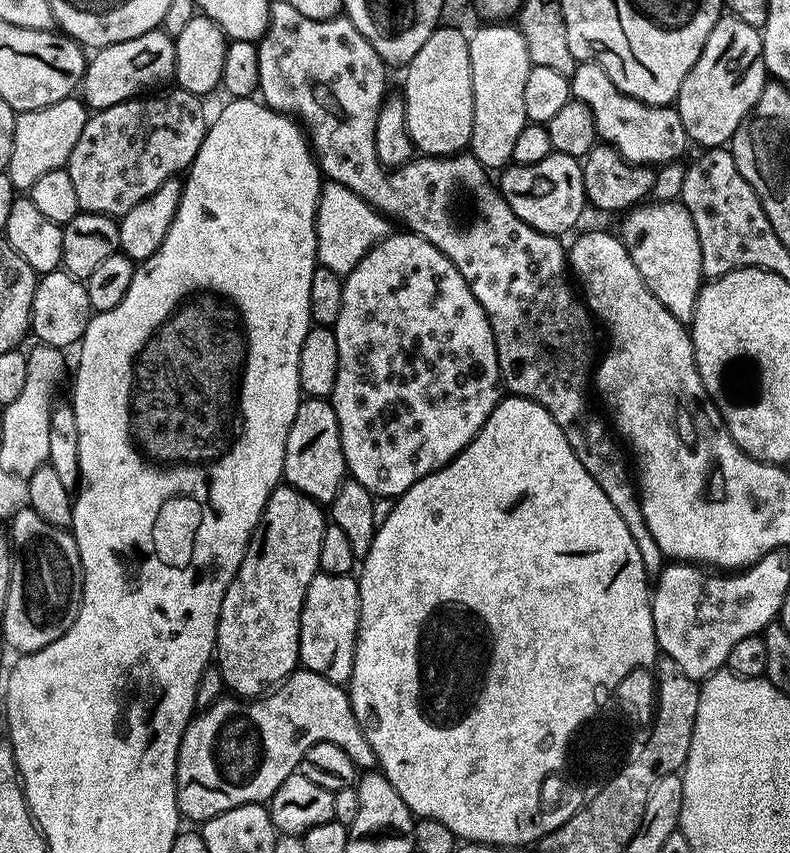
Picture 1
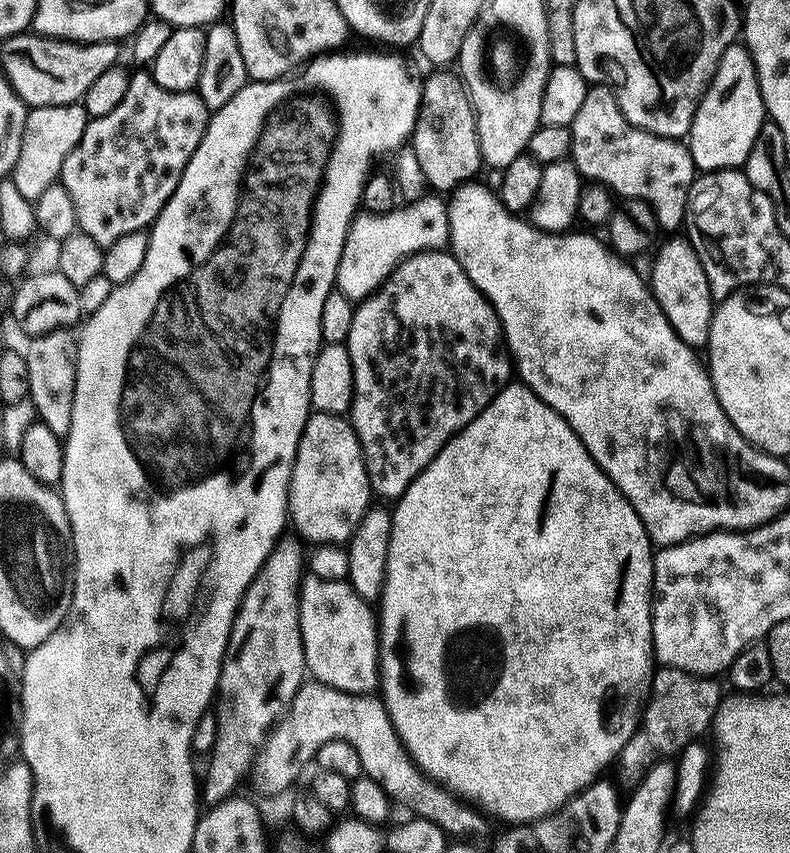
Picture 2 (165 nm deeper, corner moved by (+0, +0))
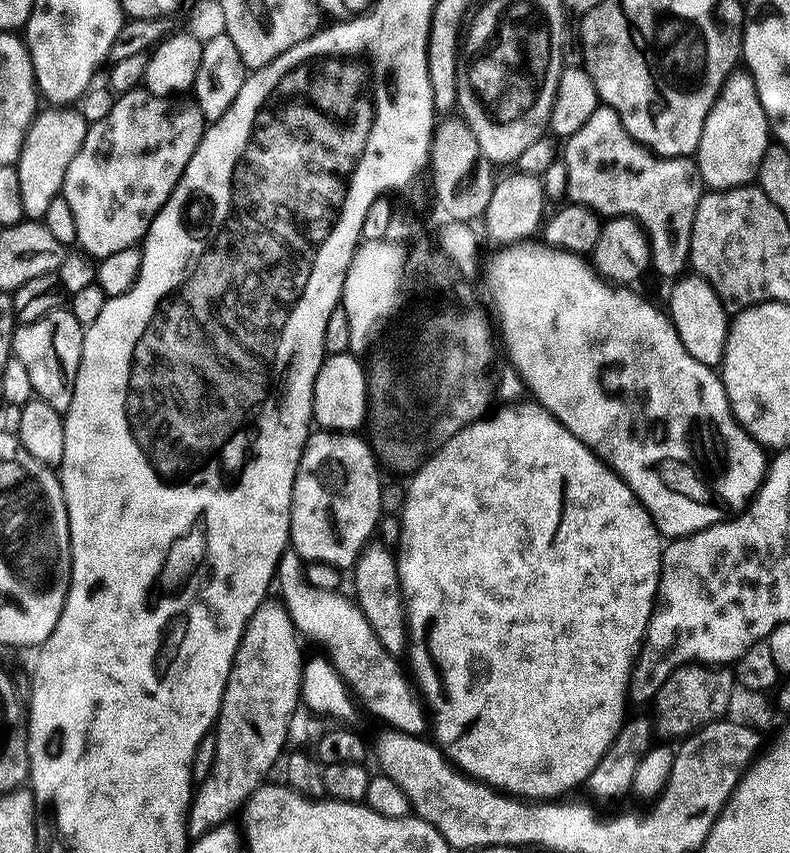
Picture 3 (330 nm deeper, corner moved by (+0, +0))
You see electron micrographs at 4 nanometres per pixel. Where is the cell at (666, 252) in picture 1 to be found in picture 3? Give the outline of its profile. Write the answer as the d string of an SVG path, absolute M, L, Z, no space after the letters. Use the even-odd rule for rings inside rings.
M681 275L673 284L676 285L668 296L666 311L672 318L672 325L678 330L678 338L682 338L682 346L686 346L690 358L702 362L710 369L723 365L730 323L728 309L718 294L714 294L712 287L698 275Z

